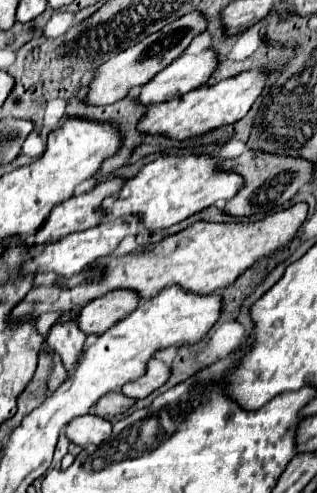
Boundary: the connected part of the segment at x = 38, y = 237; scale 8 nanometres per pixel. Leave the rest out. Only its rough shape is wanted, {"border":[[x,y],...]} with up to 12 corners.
{"border":[[104,180],[54,206],[28,240],[46,246],[100,224],[98,206],[124,184]]}

